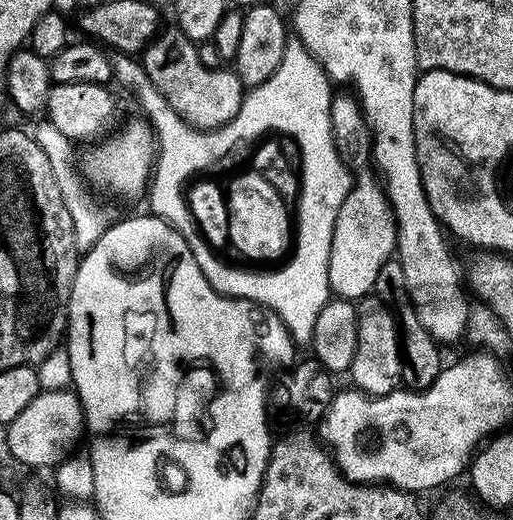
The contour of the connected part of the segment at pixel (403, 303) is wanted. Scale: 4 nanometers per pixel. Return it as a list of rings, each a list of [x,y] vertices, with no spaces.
[[[396,259],[385,261],[375,275],[372,296],[385,304],[387,311],[391,311],[391,319],[395,319],[397,328],[397,346],[401,348],[401,380],[406,386],[423,389],[437,378],[443,368],[439,343],[419,323],[419,315],[413,306],[411,295],[407,291],[407,283],[403,279],[403,267]]]

